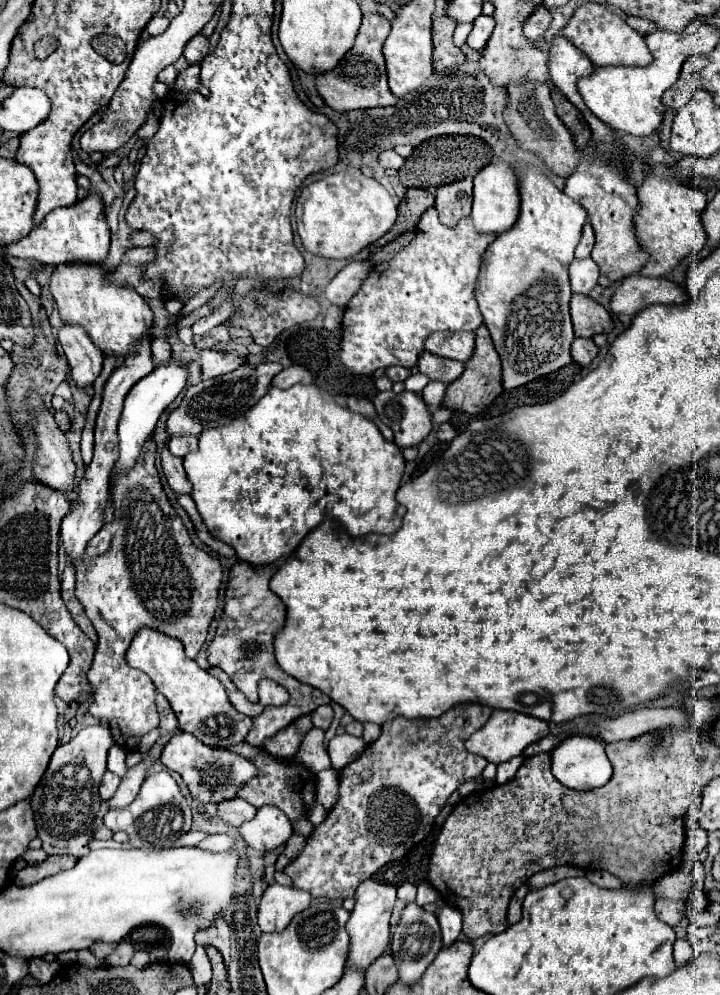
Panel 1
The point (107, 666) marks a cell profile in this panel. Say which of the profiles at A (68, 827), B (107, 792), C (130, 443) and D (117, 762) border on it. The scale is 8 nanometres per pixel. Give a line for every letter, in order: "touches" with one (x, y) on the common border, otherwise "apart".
A: touches (111, 734)
B: apart
C: touches (136, 459)
D: touches (121, 747)

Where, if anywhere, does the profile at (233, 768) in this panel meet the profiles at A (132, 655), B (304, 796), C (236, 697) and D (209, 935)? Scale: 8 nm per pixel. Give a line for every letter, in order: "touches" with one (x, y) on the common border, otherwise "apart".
A: touches (202, 741)
B: touches (249, 778)
C: apart
D: apart

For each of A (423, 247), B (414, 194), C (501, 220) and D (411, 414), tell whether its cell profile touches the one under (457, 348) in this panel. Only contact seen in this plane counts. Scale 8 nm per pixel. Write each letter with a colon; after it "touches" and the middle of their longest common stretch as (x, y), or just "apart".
A: touches (446, 331)
B: apart
C: apart
D: apart

